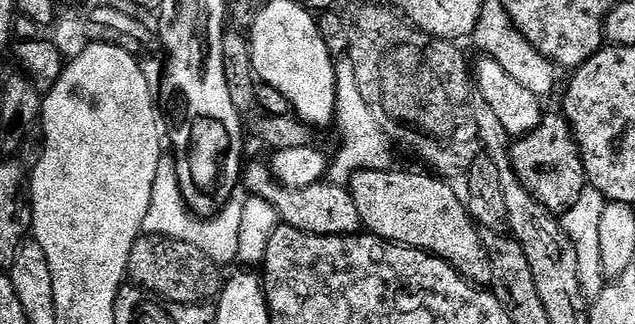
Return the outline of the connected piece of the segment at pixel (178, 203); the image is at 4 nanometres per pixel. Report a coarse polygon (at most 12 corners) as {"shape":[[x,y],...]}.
{"shape":[[162,156],[142,232],[187,240],[218,266],[238,260],[243,204],[192,214]]}

